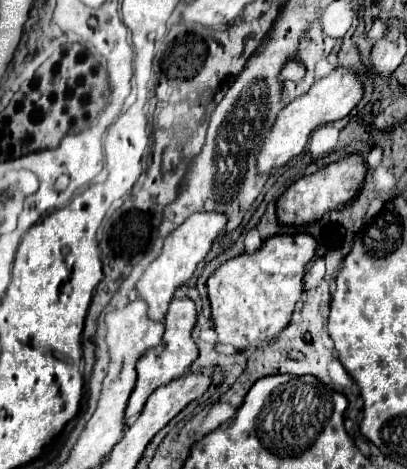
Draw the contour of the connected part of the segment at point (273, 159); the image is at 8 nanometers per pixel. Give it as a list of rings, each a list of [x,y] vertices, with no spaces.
[[[334,68],[328,76],[320,78],[318,82],[314,82],[314,86],[308,90],[308,94],[304,94],[298,100],[294,100],[292,104],[288,104],[278,114],[278,118],[274,122],[274,128],[270,130],[270,136],[266,136],[266,144],[260,150],[258,172],[268,174],[274,168],[284,166],[290,158],[298,156],[304,150],[310,134],[318,126],[342,120],[360,102],[360,98],[362,98],[362,82],[356,80],[354,72],[348,70],[348,68]]]

